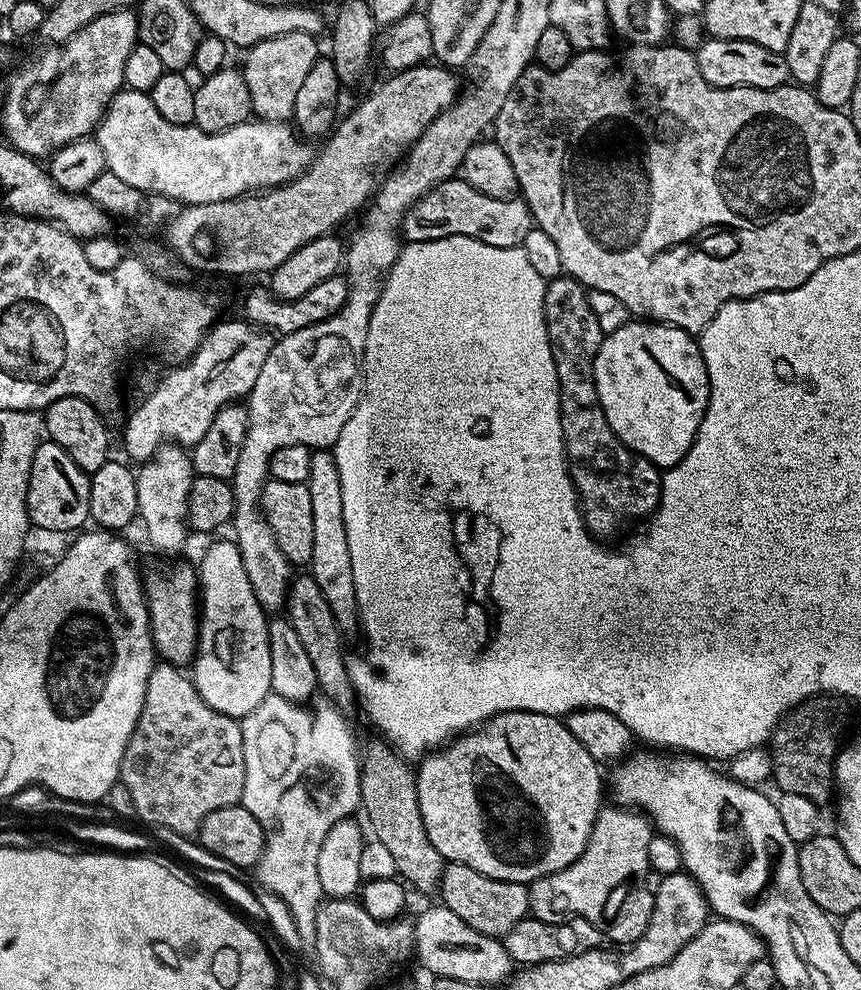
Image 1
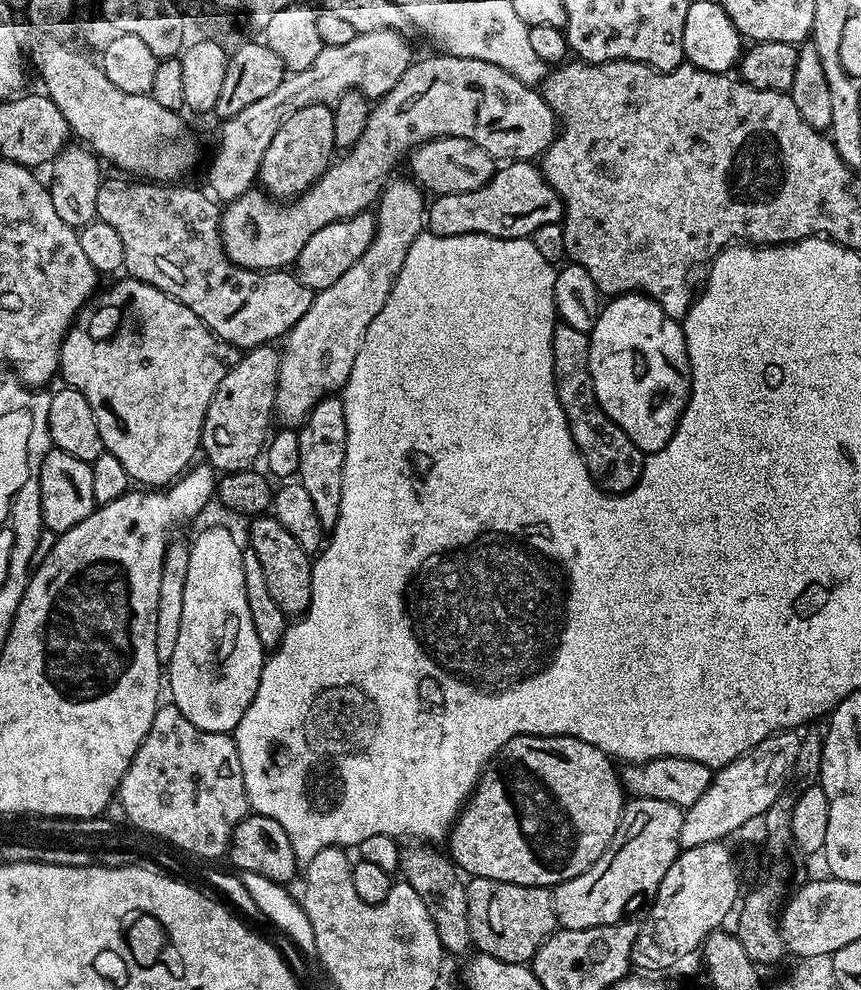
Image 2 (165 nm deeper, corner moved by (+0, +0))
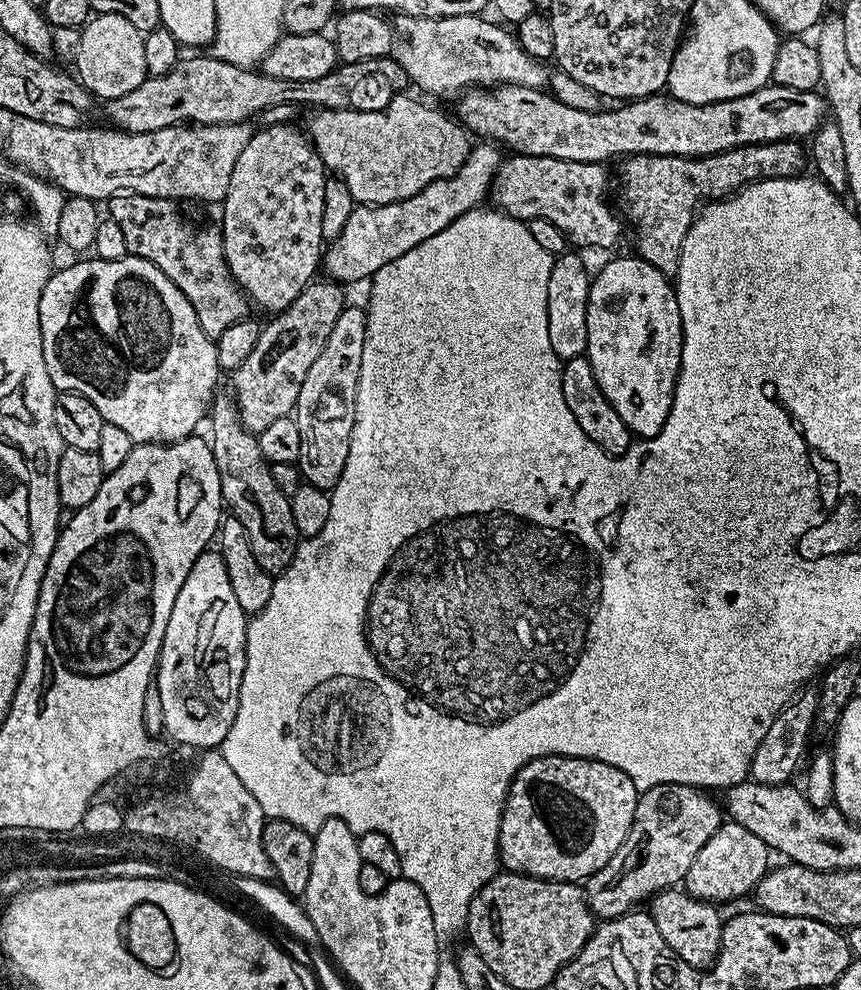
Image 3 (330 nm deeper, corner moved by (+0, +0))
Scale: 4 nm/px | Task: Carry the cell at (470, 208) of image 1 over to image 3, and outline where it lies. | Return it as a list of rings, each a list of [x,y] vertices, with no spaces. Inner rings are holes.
[[[512,154],[501,159],[500,168],[492,179],[490,200],[499,211],[525,222],[534,218],[546,218],[562,230],[565,241],[577,249],[612,248],[620,240],[626,224],[617,209],[608,205],[608,172],[604,164],[590,162],[566,162],[566,158],[546,158],[545,156],[522,156]]]

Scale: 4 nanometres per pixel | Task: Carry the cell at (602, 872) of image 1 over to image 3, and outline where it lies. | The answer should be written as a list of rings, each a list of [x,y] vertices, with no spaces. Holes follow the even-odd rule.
[[[663,784],[639,793],[634,822],[614,858],[602,866],[586,881],[586,903],[593,917],[601,921],[613,920],[633,911],[637,906],[663,892],[665,888],[675,888],[683,881],[684,875],[694,866],[694,858],[698,858],[698,850],[710,842],[710,838],[720,828],[722,823],[722,808],[719,803],[711,800],[711,795],[701,789],[693,788],[691,784]]]

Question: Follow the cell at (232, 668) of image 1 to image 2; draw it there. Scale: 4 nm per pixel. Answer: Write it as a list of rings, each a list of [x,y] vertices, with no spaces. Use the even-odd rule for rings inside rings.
[[[204,528],[193,540],[188,550],[190,566],[183,591],[182,622],[173,657],[166,665],[166,688],[172,691],[171,703],[194,726],[207,732],[235,733],[242,714],[250,706],[260,685],[266,650],[258,638],[258,630],[250,619],[250,606],[246,602],[246,574],[244,573],[244,548],[228,528]]]

